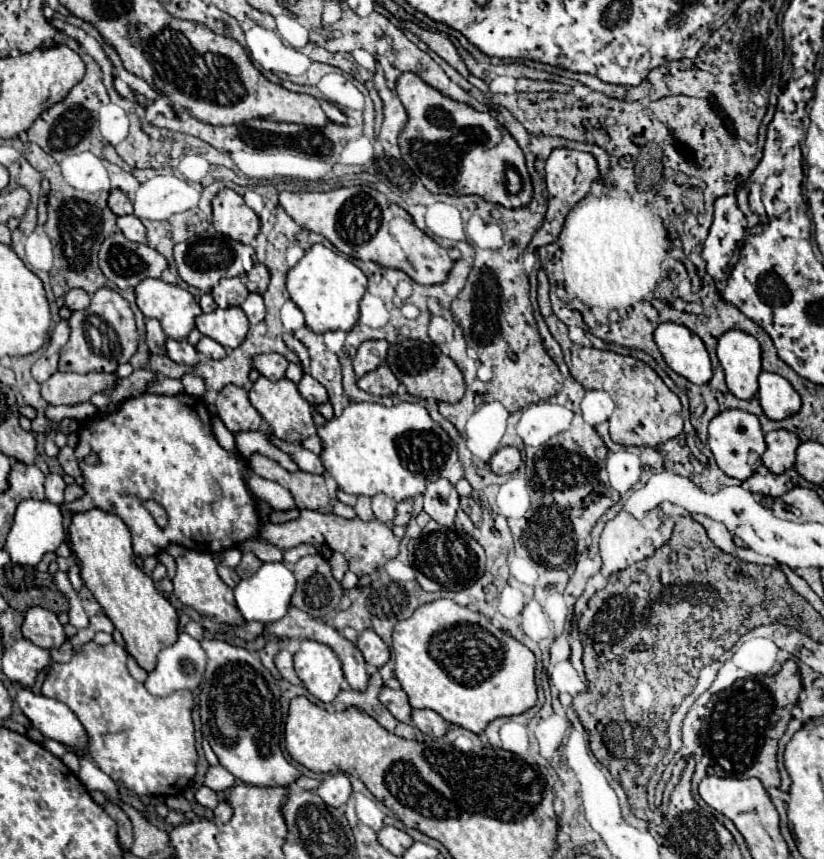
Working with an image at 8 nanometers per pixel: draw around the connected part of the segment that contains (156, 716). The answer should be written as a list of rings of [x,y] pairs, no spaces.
[[[94,641],[84,643],[82,651],[74,653],[68,663],[50,663],[46,679],[42,683],[42,695],[54,697],[66,703],[88,735],[88,755],[110,775],[116,783],[126,787],[132,795],[178,795],[188,781],[196,775],[196,739],[194,739],[194,695],[186,689],[176,691],[168,697],[154,697],[138,683],[126,669],[126,649],[118,643],[96,645]]]

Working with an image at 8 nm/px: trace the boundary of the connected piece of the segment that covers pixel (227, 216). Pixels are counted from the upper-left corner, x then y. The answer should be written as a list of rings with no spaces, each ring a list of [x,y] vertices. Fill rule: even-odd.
[[[222,189],[214,201],[214,229],[234,241],[252,243],[260,231],[258,215],[244,203],[244,197],[232,189]]]

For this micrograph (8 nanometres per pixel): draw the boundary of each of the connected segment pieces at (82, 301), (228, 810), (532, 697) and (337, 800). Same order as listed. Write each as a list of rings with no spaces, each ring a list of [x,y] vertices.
[[[80,287],[70,289],[70,291],[64,295],[64,299],[66,299],[66,305],[70,307],[70,311],[86,309],[86,307],[90,305],[90,295],[88,295],[84,289],[80,289]]]
[[[226,801],[218,803],[218,807],[214,809],[214,821],[216,823],[228,823],[230,817],[232,817],[232,807]]]
[[[438,599],[434,603],[422,605],[410,619],[396,623],[392,637],[396,661],[394,673],[414,709],[432,709],[448,723],[460,725],[474,733],[482,733],[494,719],[520,715],[536,705],[534,653],[512,635],[496,629],[488,617],[474,613],[468,607],[462,607],[450,599]]]
[[[336,773],[336,775],[326,777],[316,793],[324,799],[326,805],[340,807],[350,799],[352,785],[350,785],[350,781],[348,781],[348,777],[344,773]]]

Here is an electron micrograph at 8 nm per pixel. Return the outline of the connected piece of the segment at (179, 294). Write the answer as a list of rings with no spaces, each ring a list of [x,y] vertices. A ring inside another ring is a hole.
[[[144,279],[138,287],[136,287],[136,303],[140,307],[140,311],[144,313],[144,317],[150,319],[158,319],[164,333],[172,339],[186,339],[188,333],[194,329],[194,319],[196,315],[202,313],[198,301],[182,287],[178,285],[170,285],[164,283],[162,279]]]

